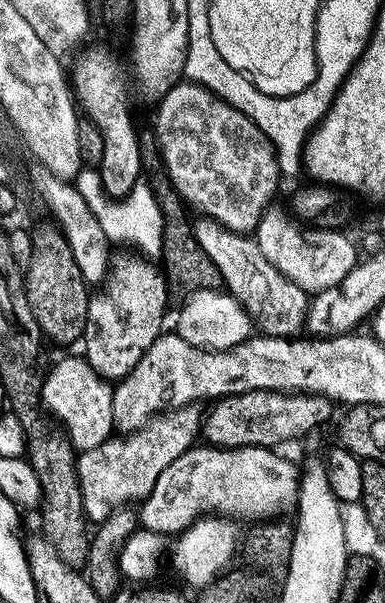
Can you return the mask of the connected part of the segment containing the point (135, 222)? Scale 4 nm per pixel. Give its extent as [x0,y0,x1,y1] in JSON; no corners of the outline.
[76,169,163,260]

